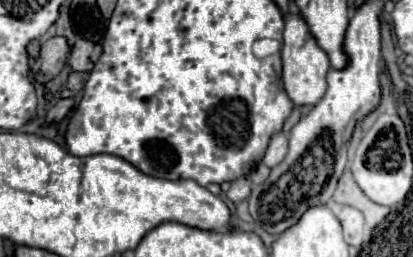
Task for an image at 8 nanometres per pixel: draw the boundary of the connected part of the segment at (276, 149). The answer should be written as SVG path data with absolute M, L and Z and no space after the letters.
M275 132L269 140L267 152L263 156L263 164L269 168L275 168L287 154L287 136L283 132Z

